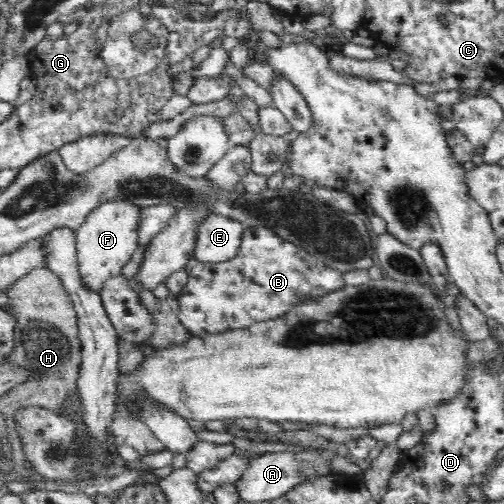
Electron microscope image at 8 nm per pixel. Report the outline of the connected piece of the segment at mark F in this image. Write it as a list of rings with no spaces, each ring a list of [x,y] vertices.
[[[126,201],[105,202],[87,214],[85,223],[75,231],[78,273],[80,273],[82,283],[90,291],[100,294],[108,279],[123,274],[125,264],[128,264],[140,245],[138,212],[140,212],[140,207]]]

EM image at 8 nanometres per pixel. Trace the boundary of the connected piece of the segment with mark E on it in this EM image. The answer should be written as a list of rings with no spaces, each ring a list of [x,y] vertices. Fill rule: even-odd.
[[[216,213],[200,223],[194,256],[200,263],[225,263],[232,260],[241,245],[245,226]]]

